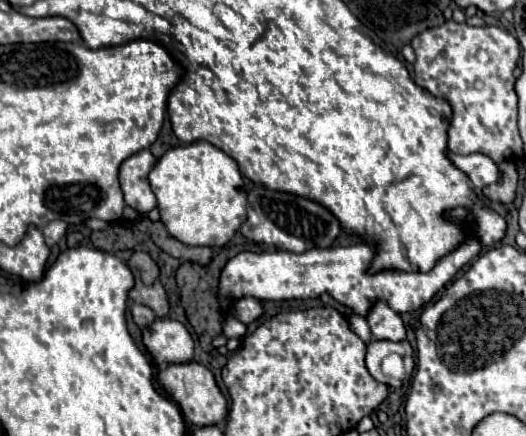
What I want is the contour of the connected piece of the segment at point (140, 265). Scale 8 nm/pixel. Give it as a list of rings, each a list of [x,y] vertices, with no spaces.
[[[135,252],[129,260],[129,268],[135,274],[135,288],[129,292],[129,298],[143,306],[151,306],[157,318],[167,318],[169,300],[159,280],[159,268],[151,256],[147,252]]]

